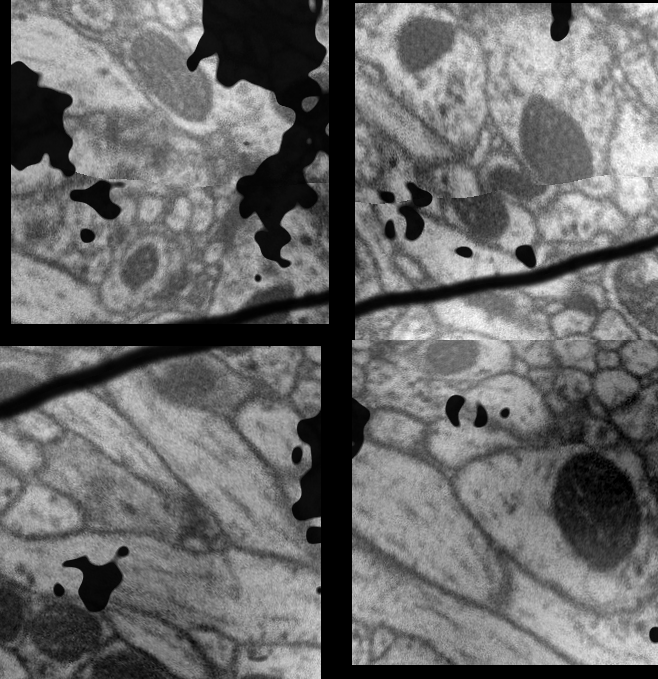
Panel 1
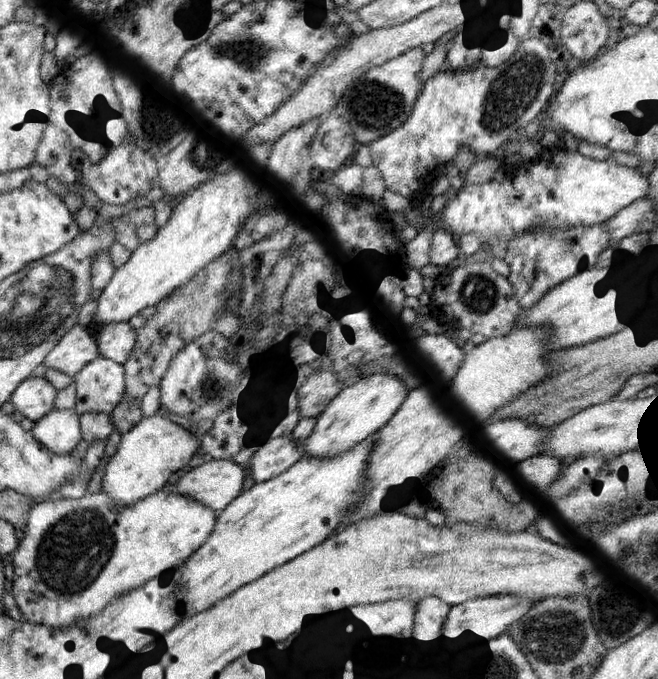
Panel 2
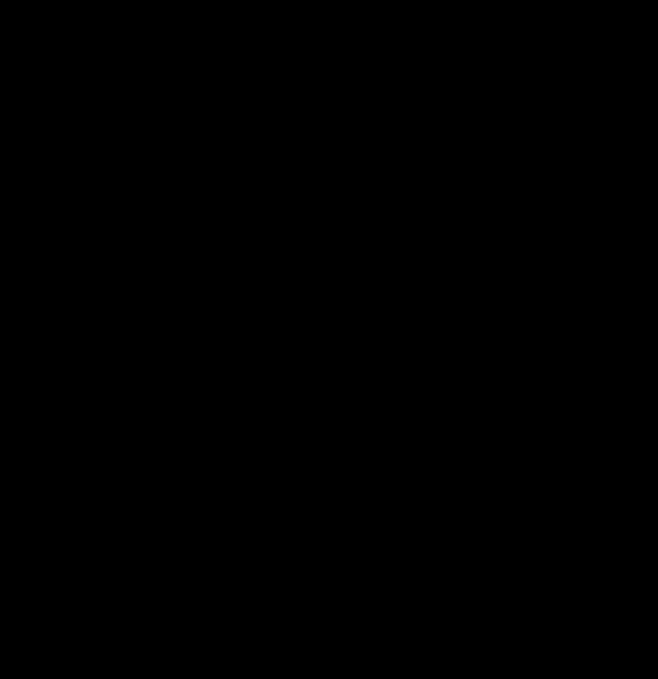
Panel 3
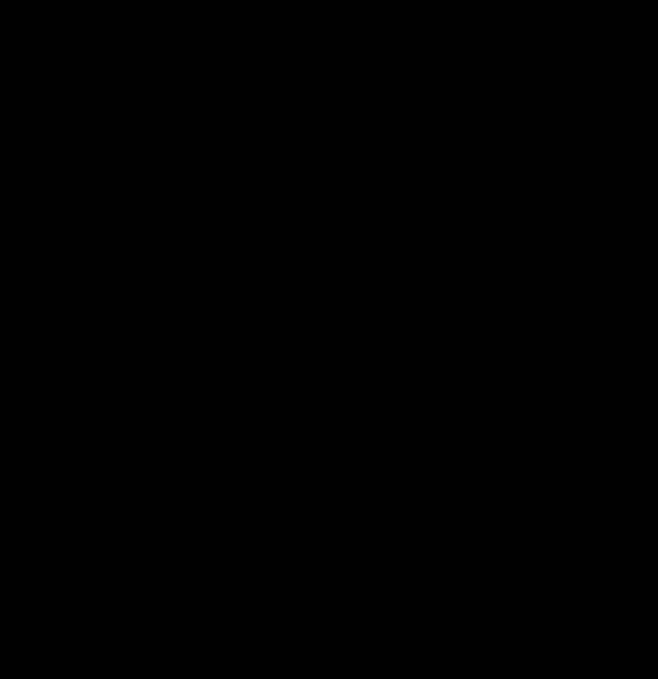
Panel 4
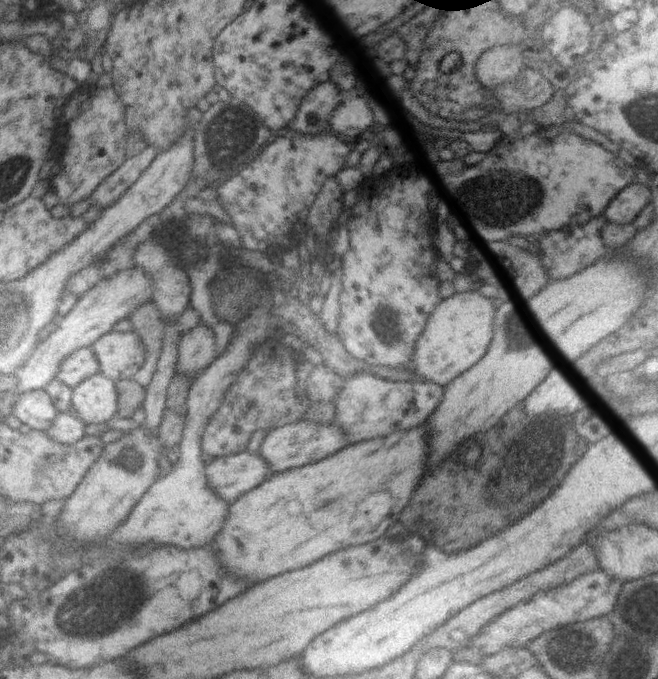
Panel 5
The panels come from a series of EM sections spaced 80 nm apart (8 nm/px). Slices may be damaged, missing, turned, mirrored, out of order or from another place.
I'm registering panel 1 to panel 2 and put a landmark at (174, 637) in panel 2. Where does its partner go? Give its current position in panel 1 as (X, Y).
(484, 616)

